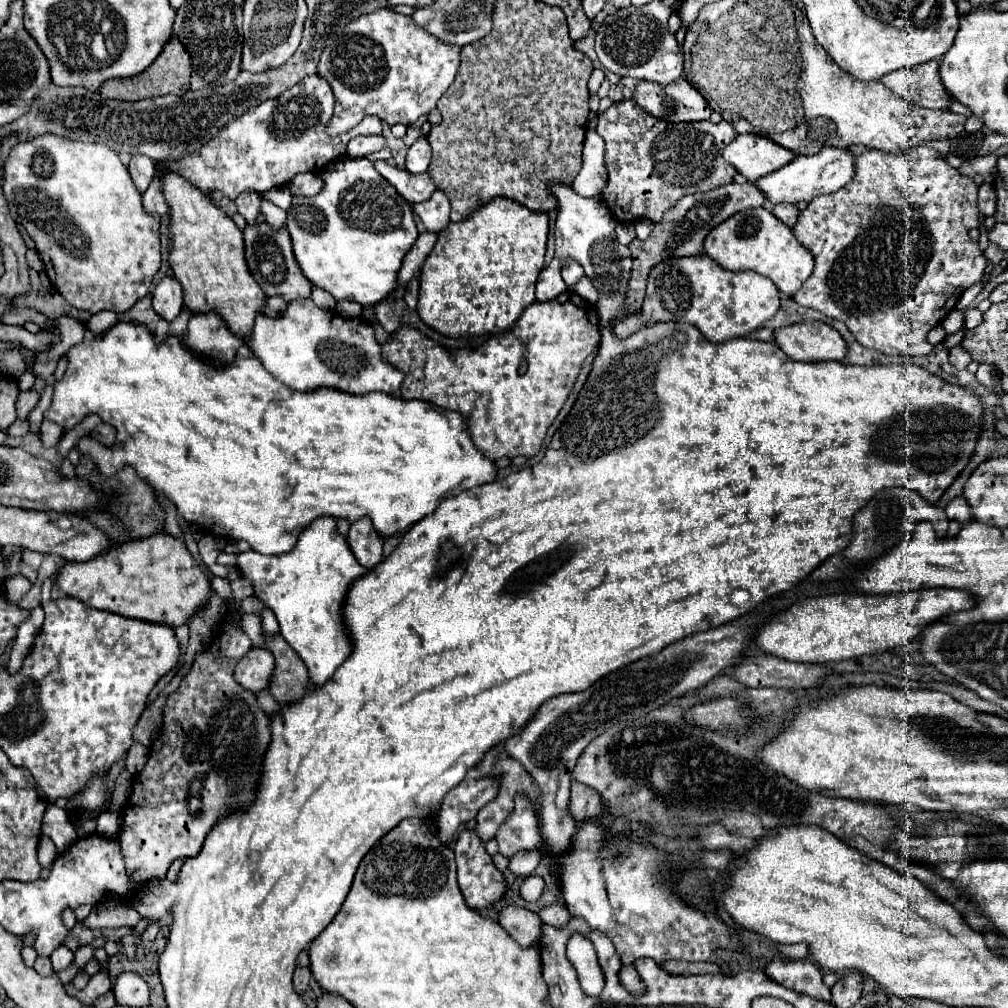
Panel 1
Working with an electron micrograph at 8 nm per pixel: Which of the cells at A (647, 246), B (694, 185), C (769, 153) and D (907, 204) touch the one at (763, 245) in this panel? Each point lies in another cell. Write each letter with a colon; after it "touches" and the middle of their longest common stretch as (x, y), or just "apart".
A: touches (727, 218)
B: apart
C: apart
D: touches (809, 253)

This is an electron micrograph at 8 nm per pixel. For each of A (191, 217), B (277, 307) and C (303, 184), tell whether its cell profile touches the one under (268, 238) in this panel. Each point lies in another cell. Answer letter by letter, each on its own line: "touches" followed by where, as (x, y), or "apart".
A: touches (249, 268)
B: touches (281, 297)
C: apart

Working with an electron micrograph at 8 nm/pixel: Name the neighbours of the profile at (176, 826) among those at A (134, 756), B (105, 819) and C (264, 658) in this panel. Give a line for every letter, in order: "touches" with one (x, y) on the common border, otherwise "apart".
A: touches (145, 764)
B: touches (120, 824)
C: touches (237, 680)

